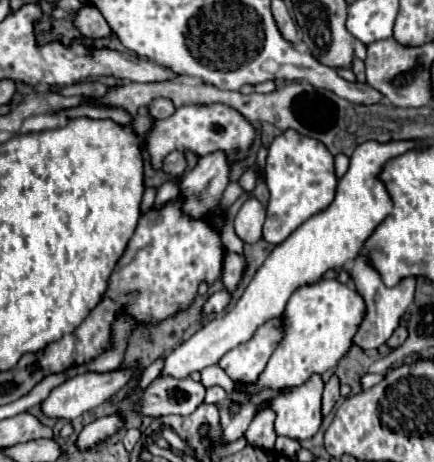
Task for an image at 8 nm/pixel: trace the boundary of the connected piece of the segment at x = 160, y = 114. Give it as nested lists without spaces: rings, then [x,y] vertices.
[[[154,99],[150,105],[148,105],[148,111],[150,111],[150,115],[152,117],[156,117],[156,119],[166,119],[166,117],[170,117],[174,111],[176,111],[176,107],[174,107],[174,103],[172,101],[166,101],[166,99]]]

